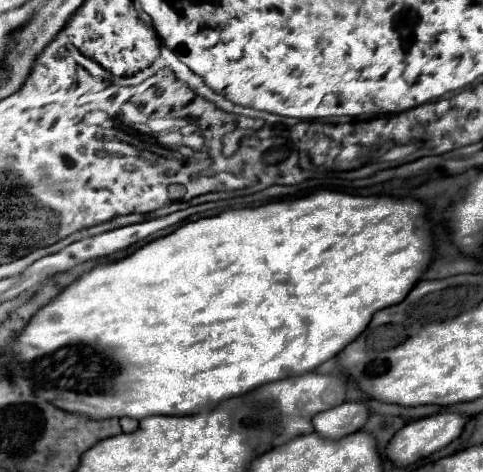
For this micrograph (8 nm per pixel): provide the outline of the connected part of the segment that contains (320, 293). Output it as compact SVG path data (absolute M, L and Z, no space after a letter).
M319 189L311 195L291 199L291 201L271 201L261 207L247 209L227 209L215 217L205 217L197 221L183 223L173 233L157 237L135 253L95 265L91 271L83 273L71 285L63 287L45 307L41 307L23 331L13 339L13 343L3 353L1 365L7 371L11 385L19 387L27 383L37 399L49 401L61 411L83 415L87 419L145 419L151 415L199 415L215 409L219 405L219 393L239 393L245 395L259 385L281 381L283 377L297 377L299 373L313 371L323 361L333 359L345 345L349 345L357 335L361 335L373 313L395 305L407 297L413 285L423 275L427 263L431 261L431 233L425 223L425 205L415 199L395 199L395 197L361 197L341 191Z

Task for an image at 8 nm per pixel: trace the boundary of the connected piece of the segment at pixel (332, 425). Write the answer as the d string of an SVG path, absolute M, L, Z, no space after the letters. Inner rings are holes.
M343 403L315 415L313 427L321 437L345 437L347 433L355 433L367 421L367 417L369 413L363 403Z

